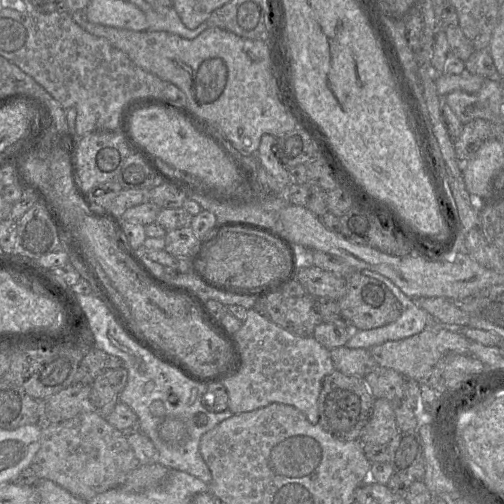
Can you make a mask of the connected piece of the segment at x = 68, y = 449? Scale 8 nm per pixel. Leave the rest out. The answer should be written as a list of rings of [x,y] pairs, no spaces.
[[[85,412],[59,423],[43,423],[40,448],[30,467],[39,480],[50,480],[74,496],[89,501],[98,494],[118,487],[127,475],[139,465],[125,432],[110,425],[100,413]]]

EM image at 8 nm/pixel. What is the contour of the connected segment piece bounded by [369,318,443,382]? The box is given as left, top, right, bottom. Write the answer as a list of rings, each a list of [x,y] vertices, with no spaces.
[[[431,318],[425,329],[413,336],[401,340],[388,341],[369,349],[378,366],[393,369],[402,376],[406,375],[419,382],[426,382],[434,366],[443,357],[437,346],[437,334],[441,330],[441,323]]]

